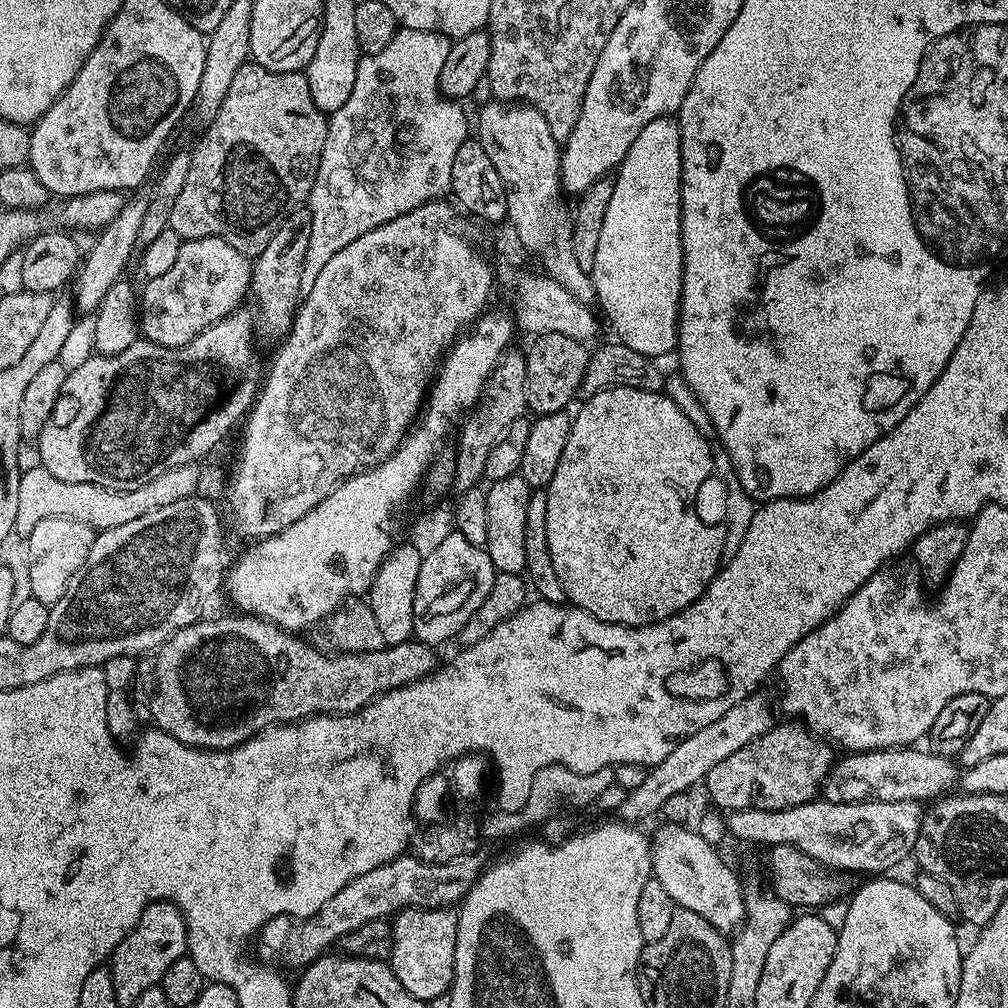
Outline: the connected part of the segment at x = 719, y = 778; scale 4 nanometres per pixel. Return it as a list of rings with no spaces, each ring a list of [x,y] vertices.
[[[777,723],[754,743],[734,750],[730,758],[718,762],[718,766],[708,772],[708,796],[718,807],[724,808],[720,810],[782,810],[817,799],[834,763],[833,745],[808,731],[803,723],[784,723],[788,724]]]

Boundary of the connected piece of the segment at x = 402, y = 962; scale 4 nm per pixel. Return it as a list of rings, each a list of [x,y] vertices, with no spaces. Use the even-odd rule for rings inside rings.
[[[451,907],[403,908],[390,924],[392,954],[390,963],[398,982],[419,1000],[431,1001],[452,990],[454,978],[454,942],[458,936],[458,918]]]

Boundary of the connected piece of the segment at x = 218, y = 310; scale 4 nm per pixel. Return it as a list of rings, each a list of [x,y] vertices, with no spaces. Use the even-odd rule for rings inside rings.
[[[202,238],[201,240],[185,240],[178,250],[178,262],[166,270],[166,274],[158,274],[147,281],[148,285],[139,293],[139,331],[143,339],[163,348],[181,348],[186,346],[202,330],[206,330],[219,320],[224,320],[245,303],[252,287],[252,260],[244,256],[230,242],[222,242],[222,238]]]

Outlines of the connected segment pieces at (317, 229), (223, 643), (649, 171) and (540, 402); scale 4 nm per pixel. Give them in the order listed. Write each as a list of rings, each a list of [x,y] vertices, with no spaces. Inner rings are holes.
[[[400,28],[378,54],[361,55],[354,90],[350,90],[346,106],[331,113],[326,146],[306,201],[310,214],[310,247],[306,250],[302,270],[301,293],[314,287],[314,278],[318,278],[322,266],[326,266],[342,246],[350,246],[354,238],[362,238],[362,234],[451,193],[454,157],[458,154],[458,146],[470,136],[470,116],[468,120],[460,109],[463,107],[440,92],[442,62],[446,62],[451,45],[449,37],[437,32]]]
[[[247,614],[235,615],[220,616],[217,620],[197,620],[195,624],[178,630],[138,664],[151,723],[191,748],[227,750],[245,744],[256,733],[278,724],[309,716],[361,711],[390,690],[407,688],[414,681],[431,676],[438,664],[432,653],[435,651],[415,638],[373,652],[329,654],[319,652],[307,639],[296,640],[300,638],[268,620]]]
[[[672,116],[654,118],[642,126],[642,134],[634,138],[634,146],[614,172],[614,194],[606,219],[602,222],[602,235],[598,251],[594,253],[591,270],[592,285],[596,291],[596,304],[617,332],[619,343],[653,358],[661,358],[676,348],[676,325],[680,322],[680,295],[684,255],[682,254],[682,218],[680,217],[680,121]]]
[[[542,334],[531,341],[532,345],[526,348],[526,398],[528,399],[528,412],[536,416],[545,416],[555,412],[563,412],[575,396],[580,392],[580,383],[586,374],[590,348],[583,340],[566,338],[566,334]]]

